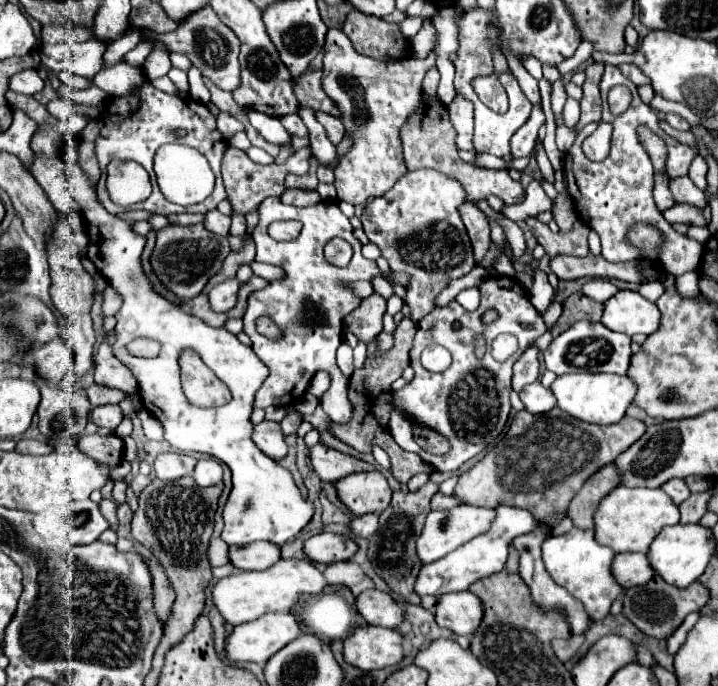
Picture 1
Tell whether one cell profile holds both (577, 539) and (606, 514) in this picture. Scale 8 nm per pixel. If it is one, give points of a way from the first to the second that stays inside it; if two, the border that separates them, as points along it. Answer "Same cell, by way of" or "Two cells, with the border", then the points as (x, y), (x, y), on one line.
Two cells, with the border (593, 529), (595, 529), (595, 537), (598, 541), (598, 544), (601, 544), (602, 546), (608, 546), (609, 549), (614, 550), (614, 552), (616, 553)

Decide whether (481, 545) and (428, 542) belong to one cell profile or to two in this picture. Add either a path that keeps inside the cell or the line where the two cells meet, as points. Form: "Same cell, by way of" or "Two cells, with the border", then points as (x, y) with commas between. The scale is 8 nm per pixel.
Two cells, with the border (425, 565), (445, 558), (454, 550), (460, 548), (460, 546), (472, 540), (472, 538), (487, 534), (491, 530), (497, 515), (495, 509)

